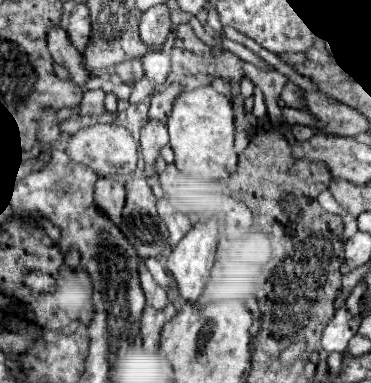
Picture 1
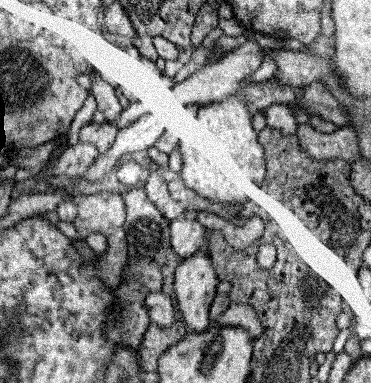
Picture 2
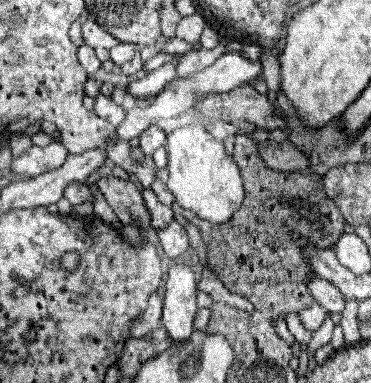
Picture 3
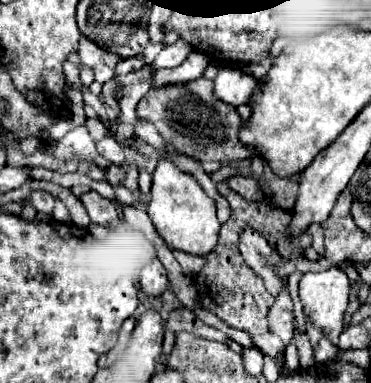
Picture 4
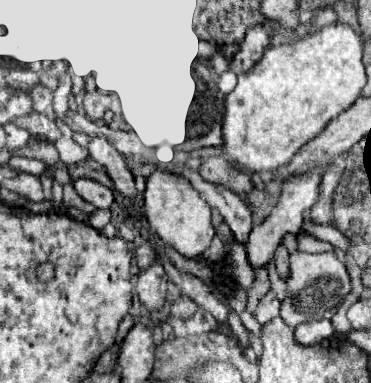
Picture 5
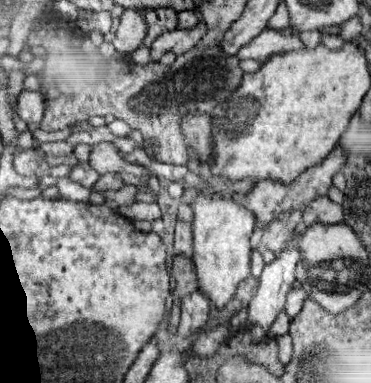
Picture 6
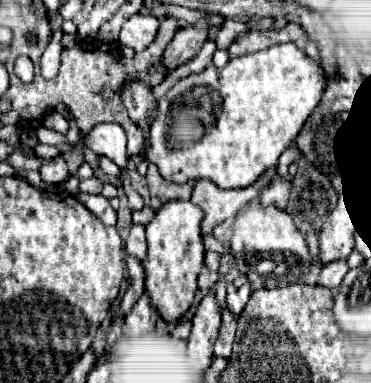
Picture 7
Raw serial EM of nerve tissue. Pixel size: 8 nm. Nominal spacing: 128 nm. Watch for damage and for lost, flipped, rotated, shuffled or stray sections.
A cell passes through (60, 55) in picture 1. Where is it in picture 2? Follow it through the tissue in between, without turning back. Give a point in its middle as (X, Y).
(107, 101)

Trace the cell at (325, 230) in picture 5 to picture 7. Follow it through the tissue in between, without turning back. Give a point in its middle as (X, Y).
(175, 246)

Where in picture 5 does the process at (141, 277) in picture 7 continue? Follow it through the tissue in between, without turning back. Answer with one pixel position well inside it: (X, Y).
(145, 254)

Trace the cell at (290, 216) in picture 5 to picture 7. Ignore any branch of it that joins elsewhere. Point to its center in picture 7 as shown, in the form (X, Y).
(207, 322)

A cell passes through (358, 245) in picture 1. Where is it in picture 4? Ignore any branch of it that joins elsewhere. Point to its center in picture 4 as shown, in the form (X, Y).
(325, 295)

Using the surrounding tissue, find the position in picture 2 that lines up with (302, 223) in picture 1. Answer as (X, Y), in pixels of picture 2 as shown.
(329, 213)

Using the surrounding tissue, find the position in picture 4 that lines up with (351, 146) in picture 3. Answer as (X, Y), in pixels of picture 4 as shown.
(336, 179)

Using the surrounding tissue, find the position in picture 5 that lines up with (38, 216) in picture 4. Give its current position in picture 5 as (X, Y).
(33, 212)

